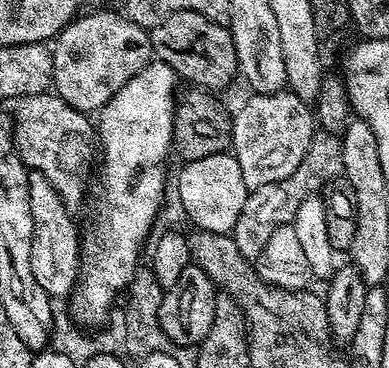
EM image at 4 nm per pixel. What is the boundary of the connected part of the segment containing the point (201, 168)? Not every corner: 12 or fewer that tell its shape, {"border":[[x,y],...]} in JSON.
{"border":[[231,152],[194,159],[176,193],[196,229],[231,234],[250,192]]}

